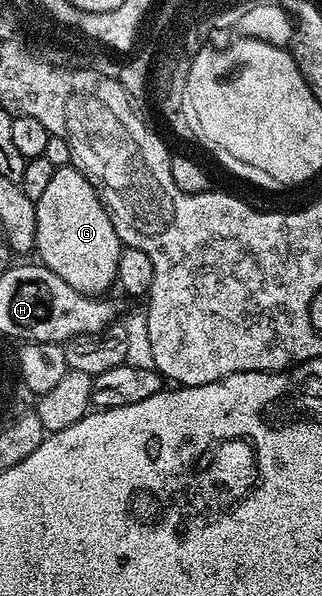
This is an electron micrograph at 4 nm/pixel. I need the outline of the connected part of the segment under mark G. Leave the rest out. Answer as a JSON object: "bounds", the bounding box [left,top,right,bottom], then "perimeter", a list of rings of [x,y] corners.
{"bounds":[34,166,121,297],"perimeter":[[[68,166],[56,168],[45,194],[35,201],[35,217],[37,218],[37,230],[35,231],[34,251],[39,252],[38,263],[45,265],[57,278],[69,282],[73,290],[77,290],[82,296],[102,297],[116,283],[117,262],[121,245],[117,230],[113,230],[113,222],[109,218],[107,209],[99,198],[96,185],[92,184],[78,168]]]}

